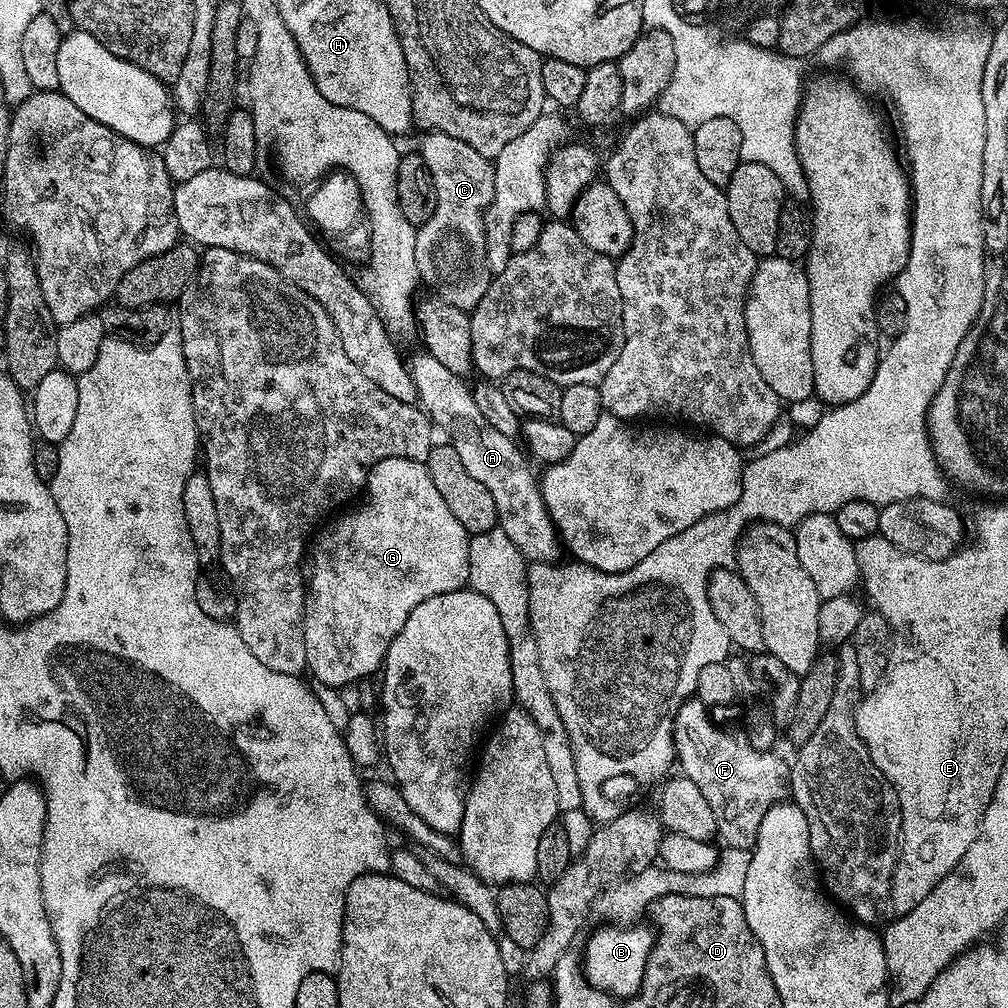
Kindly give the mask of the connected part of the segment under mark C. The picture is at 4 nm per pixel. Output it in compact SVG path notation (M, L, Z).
M429 132L423 138L424 145L419 145L418 151L432 175L436 187L436 205L434 214L430 214L427 222L416 229L414 258L420 271L421 281L425 285L428 283L435 295L450 302L450 306L471 310L484 297L490 283L490 269L486 263L484 212L494 196L494 164L482 154L478 154L478 150L466 146L466 142L450 138L450 134Z

